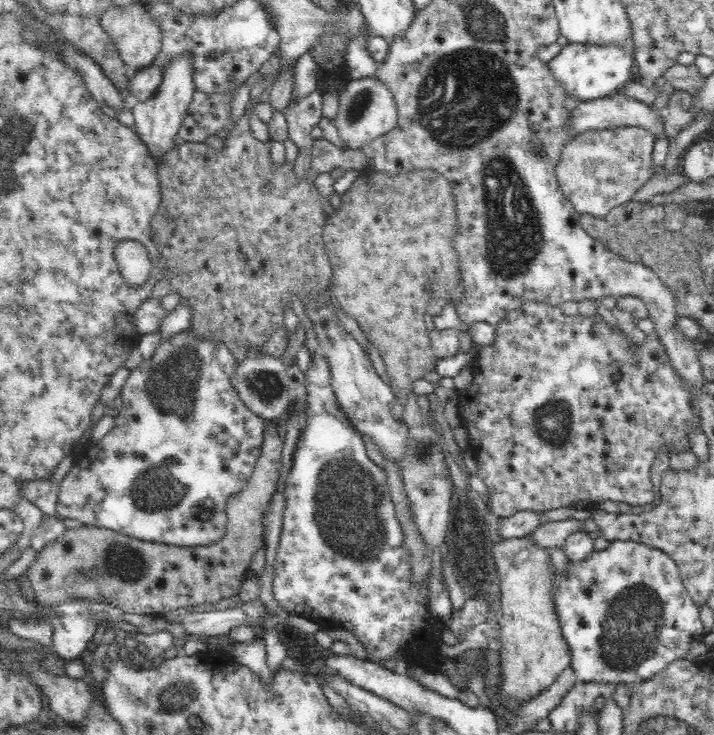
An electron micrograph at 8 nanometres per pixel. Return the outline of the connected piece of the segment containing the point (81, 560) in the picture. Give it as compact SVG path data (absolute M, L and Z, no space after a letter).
M276 428L268 429L268 434L262 446L262 454L256 463L254 472L248 484L234 498L228 498L226 513L228 523L226 536L210 546L193 545L179 547L165 542L154 542L136 538L135 536L114 530L95 529L84 525L81 528L67 529L56 541L48 543L39 552L36 562L30 566L26 574L33 600L44 605L55 605L67 599L72 593L78 595L108 595L118 601L122 609L128 613L148 614L152 617L162 617L166 612L174 612L178 607L200 606L214 604L231 596L239 594L242 577L248 570L253 554L266 549L264 541L264 518L278 492L278 483L283 478L284 448L286 437Z

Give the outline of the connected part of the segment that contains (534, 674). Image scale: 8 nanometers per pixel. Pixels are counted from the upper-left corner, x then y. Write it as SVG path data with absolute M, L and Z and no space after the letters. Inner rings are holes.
M532 535L514 537L498 542L494 546L494 555L502 579L502 661L504 661L504 675L506 680L502 689L516 697L524 704L532 697L547 689L561 670L571 663L572 649L570 643L562 631L560 613L557 607L558 576L552 564L552 551L538 543Z

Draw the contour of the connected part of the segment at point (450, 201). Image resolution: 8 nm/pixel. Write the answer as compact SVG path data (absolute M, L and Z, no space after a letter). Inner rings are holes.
M366 166L359 172L357 180L349 188L346 188L346 192L341 196L341 204L329 215L325 230L323 231L326 251L333 269L332 284L330 285L332 297L338 305L340 312L356 319L367 338L378 348L379 354L386 365L388 384L390 384L398 404L403 407L409 403L412 396L416 395L416 384L420 380L424 380L430 372L436 371L439 364L439 356L434 352L430 331L426 329L426 322L424 321L430 304L437 302L440 305L452 307L457 313L463 306L467 287L465 286L464 277L462 277L462 260L460 259L457 246L457 239L460 234L458 199L456 199L453 184L450 183L446 175L430 167L423 169L400 169L391 173L375 169L373 166Z

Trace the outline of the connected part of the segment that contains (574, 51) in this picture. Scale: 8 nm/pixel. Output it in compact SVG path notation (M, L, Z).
M628 40L617 43L594 44L569 42L556 58L550 61L554 73L562 83L566 84L568 93L580 99L599 99L621 92L632 78L634 66L634 47L629 46Z

